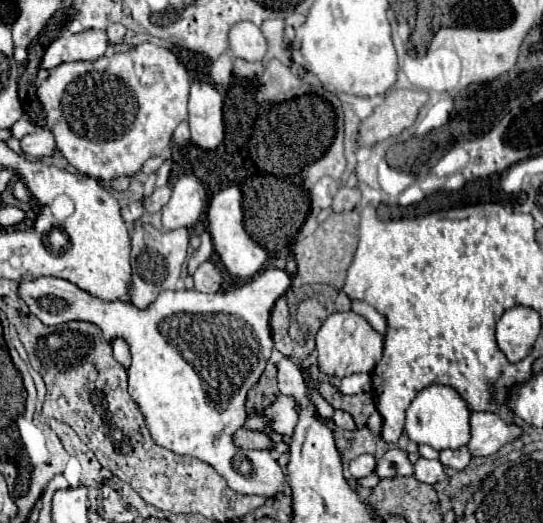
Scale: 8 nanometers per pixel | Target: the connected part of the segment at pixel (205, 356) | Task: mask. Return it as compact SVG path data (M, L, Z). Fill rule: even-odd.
M231 185L230 189L222 189L210 199L208 223L214 251L218 253L225 269L244 279L244 285L229 289L226 293L208 295L196 289L162 291L152 305L140 309L134 303L98 299L64 279L38 277L34 281L20 283L20 297L44 325L60 325L74 319L90 321L102 329L108 343L112 343L114 339L124 339L128 343L132 355L132 363L128 367L128 393L138 405L156 445L178 455L196 457L212 465L226 479L228 487L236 493L274 497L284 481L282 469L276 463L274 455L270 451L244 451L232 443L232 435L240 427L244 427L248 389L258 383L260 375L264 373L266 361L270 359L270 311L276 299L284 295L284 291L290 287L291 278L282 269L268 269L264 273L268 253L252 240L244 228L242 193L237 186Z

